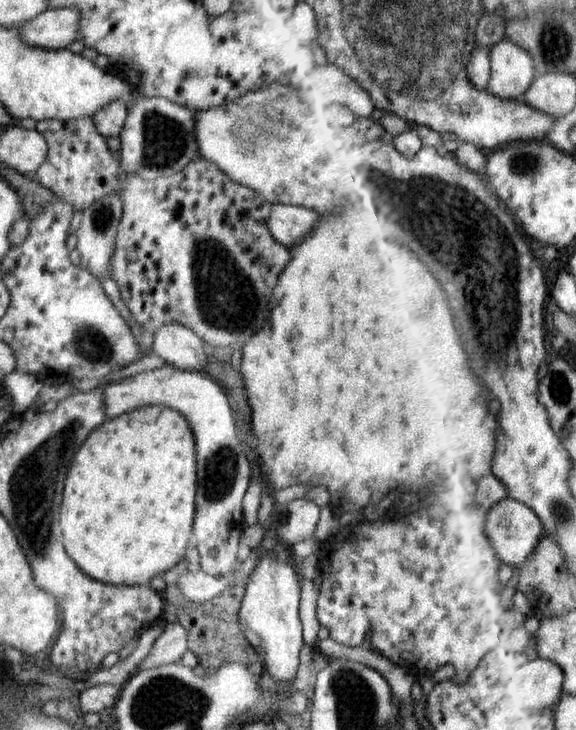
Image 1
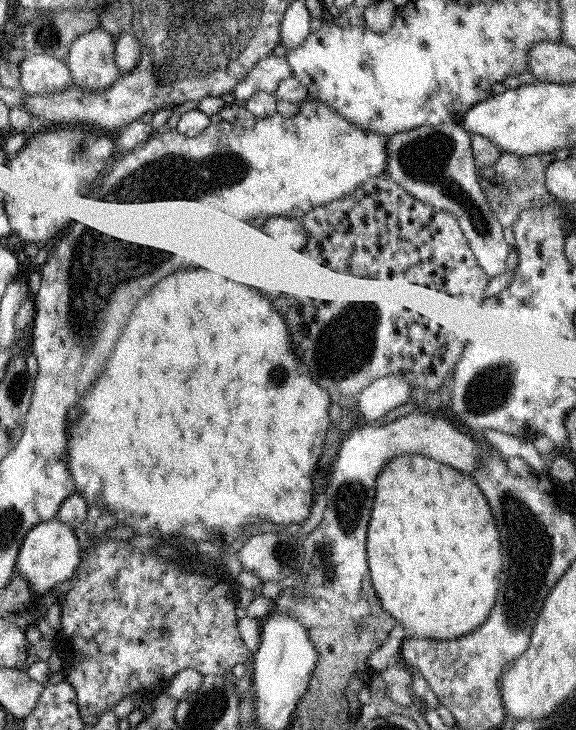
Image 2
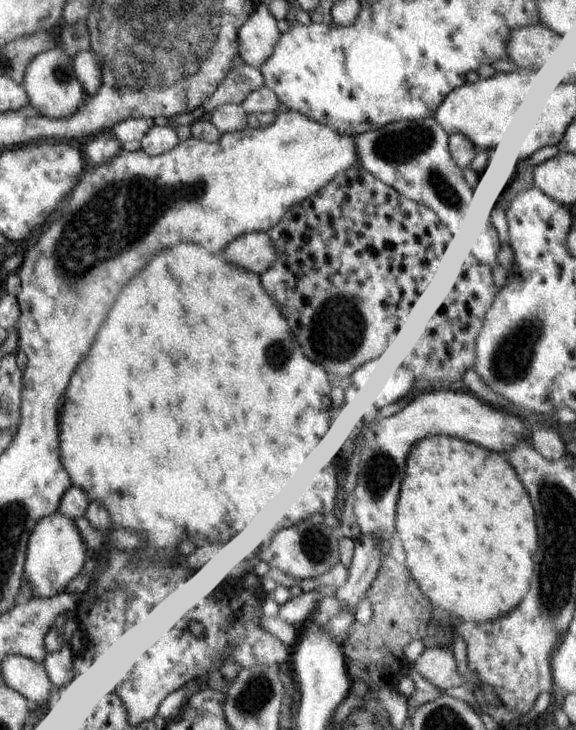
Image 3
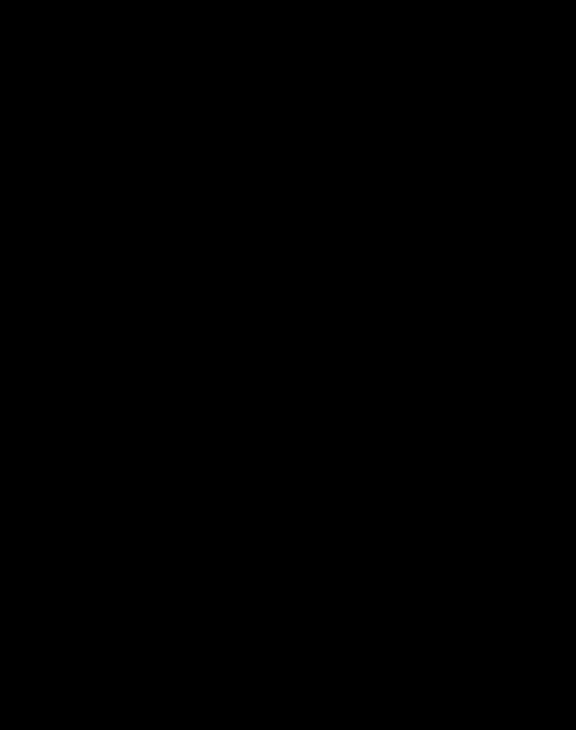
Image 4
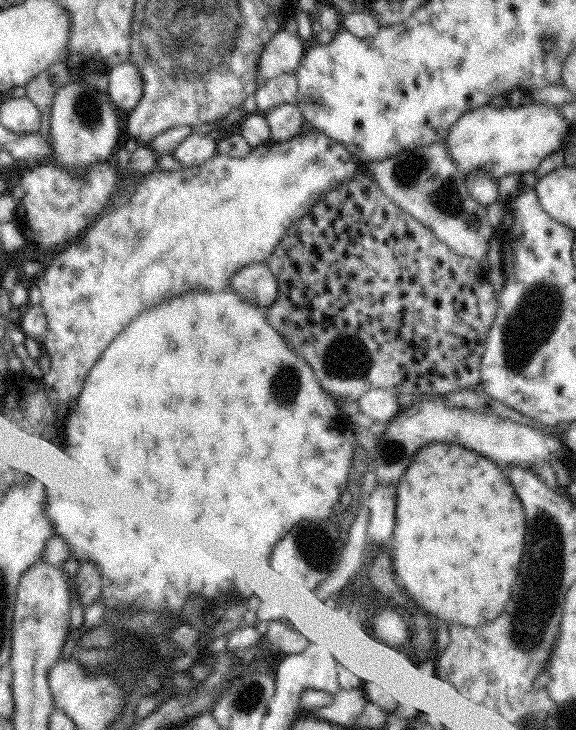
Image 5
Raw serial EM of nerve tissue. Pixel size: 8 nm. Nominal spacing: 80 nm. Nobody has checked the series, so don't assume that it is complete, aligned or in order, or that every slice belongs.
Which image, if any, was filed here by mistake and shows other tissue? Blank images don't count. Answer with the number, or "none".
none

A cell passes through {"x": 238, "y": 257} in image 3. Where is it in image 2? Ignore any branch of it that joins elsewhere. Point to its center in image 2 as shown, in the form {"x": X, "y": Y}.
{"x": 288, "y": 236}

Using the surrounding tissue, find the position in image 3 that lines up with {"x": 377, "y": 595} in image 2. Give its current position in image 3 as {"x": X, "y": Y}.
{"x": 414, "y": 578}

